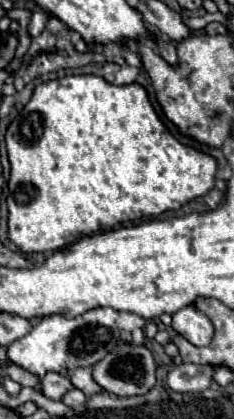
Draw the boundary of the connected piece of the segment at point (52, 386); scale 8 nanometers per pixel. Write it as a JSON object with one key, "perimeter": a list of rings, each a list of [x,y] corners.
{"perimeter":[[[47,372],[41,378],[41,392],[51,400],[61,400],[61,396],[71,388],[73,388],[73,384],[65,376],[61,376],[57,372]]]}

